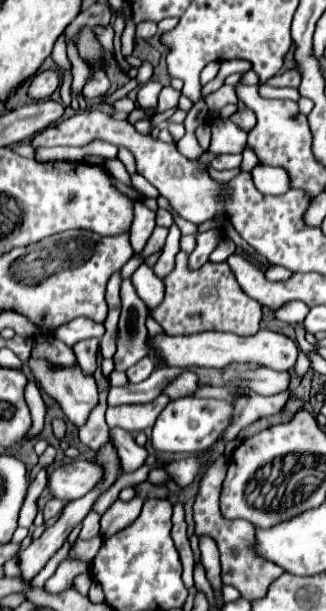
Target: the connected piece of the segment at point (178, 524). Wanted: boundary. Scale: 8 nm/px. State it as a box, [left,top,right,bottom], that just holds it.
[172,504,194,588]

